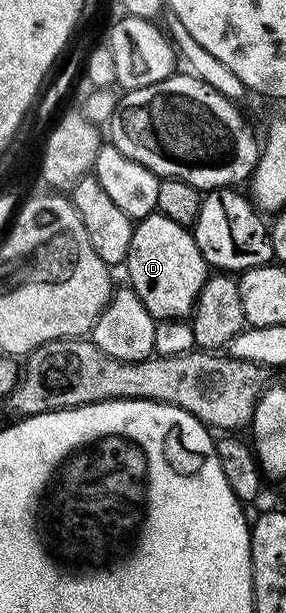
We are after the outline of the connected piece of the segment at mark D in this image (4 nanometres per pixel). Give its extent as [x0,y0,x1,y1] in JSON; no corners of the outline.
[123,213,211,320]

